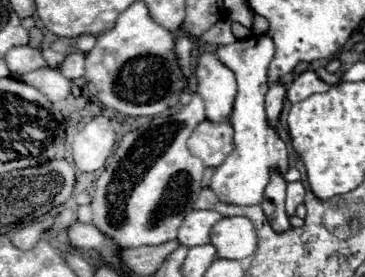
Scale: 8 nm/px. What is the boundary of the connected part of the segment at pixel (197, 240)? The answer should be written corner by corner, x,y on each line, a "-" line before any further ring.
192,210
180,230
178,230
178,240
184,246
200,246
210,242
210,230
212,226
220,220
222,216
216,210

